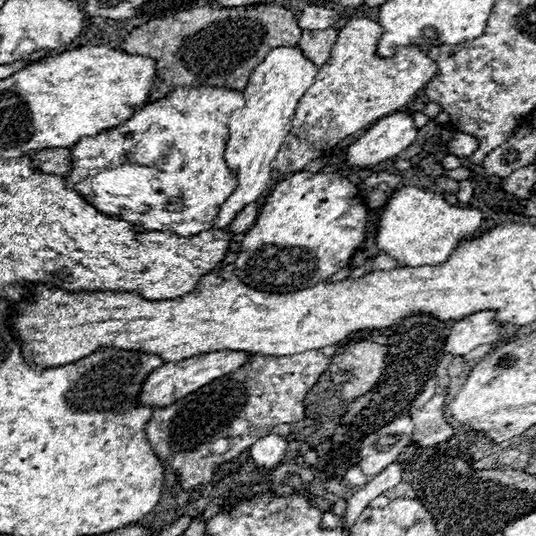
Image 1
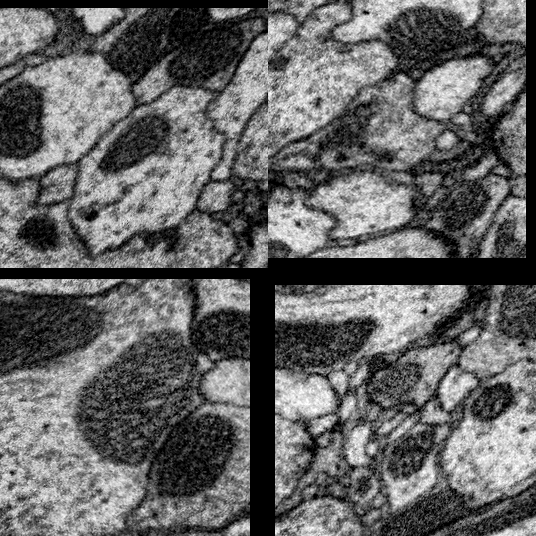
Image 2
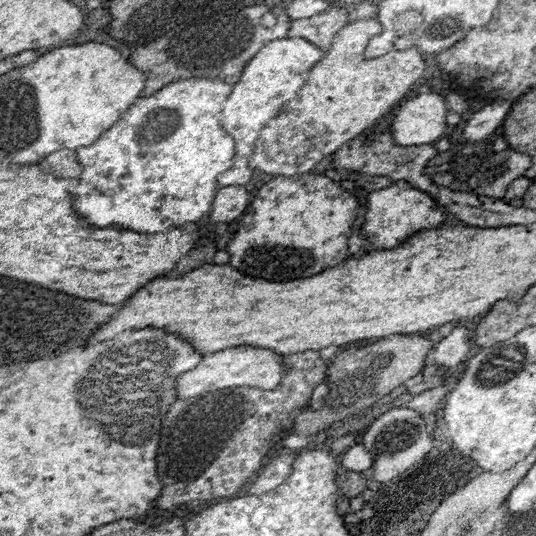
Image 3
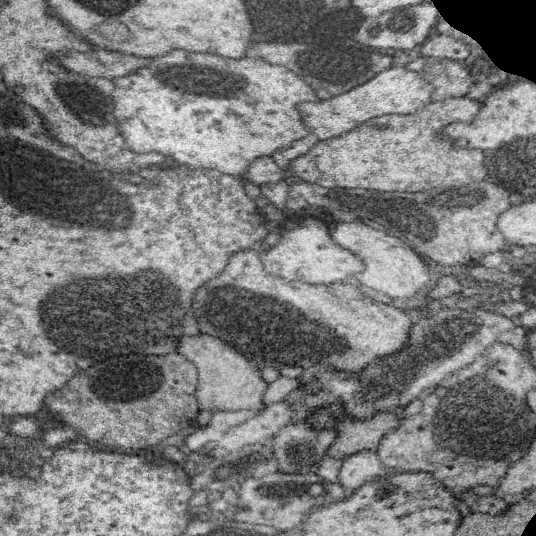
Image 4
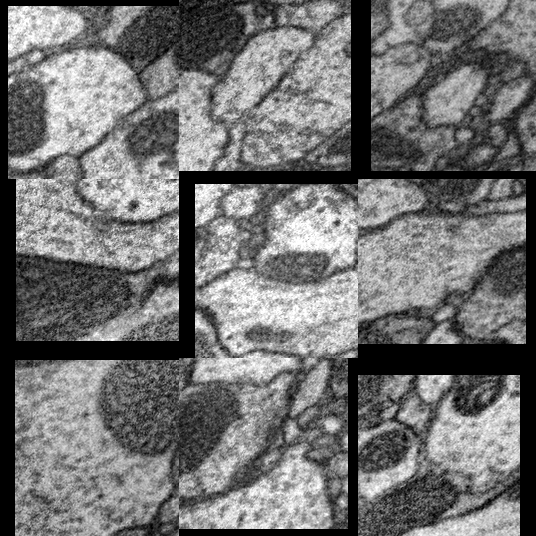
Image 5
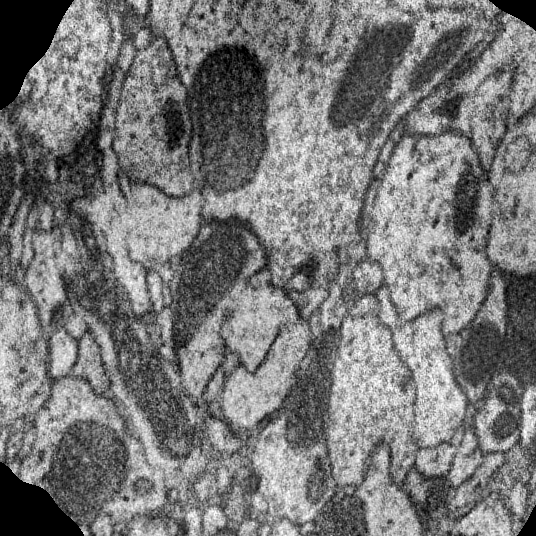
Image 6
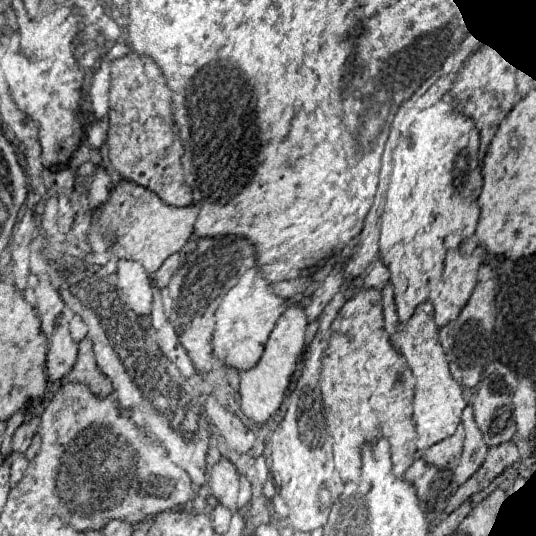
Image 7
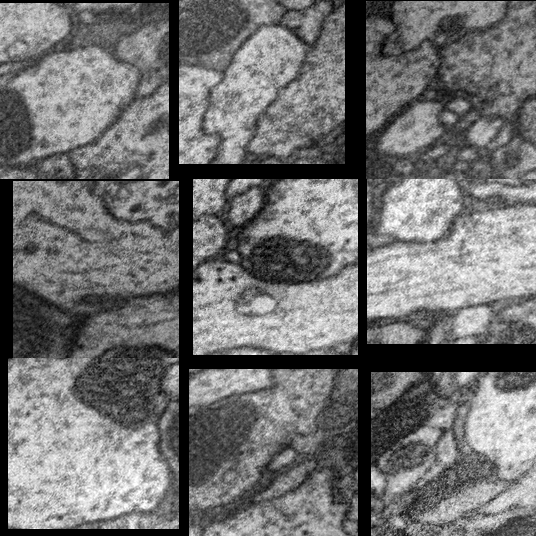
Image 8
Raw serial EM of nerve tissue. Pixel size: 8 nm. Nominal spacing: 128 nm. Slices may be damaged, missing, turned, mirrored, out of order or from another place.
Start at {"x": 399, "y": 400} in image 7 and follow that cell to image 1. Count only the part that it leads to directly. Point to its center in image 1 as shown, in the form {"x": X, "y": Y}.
{"x": 357, "y": 88}

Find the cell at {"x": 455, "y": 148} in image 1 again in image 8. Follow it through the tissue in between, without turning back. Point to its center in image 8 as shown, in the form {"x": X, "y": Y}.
{"x": 486, "y": 129}

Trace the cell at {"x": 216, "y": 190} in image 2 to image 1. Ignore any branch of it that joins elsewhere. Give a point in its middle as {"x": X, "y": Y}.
{"x": 243, "y": 223}

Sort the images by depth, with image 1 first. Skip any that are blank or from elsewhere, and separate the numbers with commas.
1, 8, 3, 5, 2, 4, 6, 7

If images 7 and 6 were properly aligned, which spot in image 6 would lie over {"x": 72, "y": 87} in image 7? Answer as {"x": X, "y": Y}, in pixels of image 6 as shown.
{"x": 91, "y": 82}

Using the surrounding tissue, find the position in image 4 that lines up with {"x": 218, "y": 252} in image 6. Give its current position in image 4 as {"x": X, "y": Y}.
{"x": 253, "y": 318}

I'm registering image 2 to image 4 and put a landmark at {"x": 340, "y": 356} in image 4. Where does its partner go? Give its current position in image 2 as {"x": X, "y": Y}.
{"x": 386, "y": 327}

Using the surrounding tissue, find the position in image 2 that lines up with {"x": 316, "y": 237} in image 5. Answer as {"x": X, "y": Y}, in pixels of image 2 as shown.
{"x": 281, "y": 223}

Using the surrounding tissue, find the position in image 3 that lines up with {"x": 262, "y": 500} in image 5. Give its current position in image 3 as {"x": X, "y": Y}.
{"x": 272, "y": 508}

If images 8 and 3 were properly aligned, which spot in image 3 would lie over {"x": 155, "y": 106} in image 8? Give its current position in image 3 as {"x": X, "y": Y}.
{"x": 165, "y": 104}

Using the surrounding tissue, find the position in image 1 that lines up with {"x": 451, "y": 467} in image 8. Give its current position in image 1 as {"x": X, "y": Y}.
{"x": 430, "y": 445}

